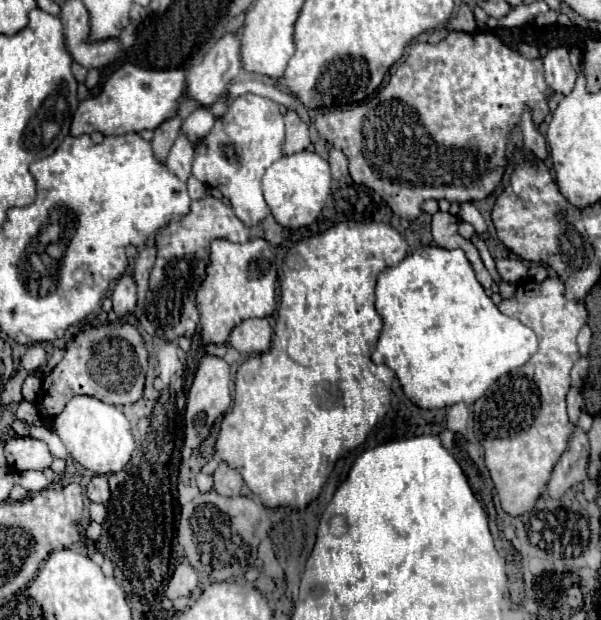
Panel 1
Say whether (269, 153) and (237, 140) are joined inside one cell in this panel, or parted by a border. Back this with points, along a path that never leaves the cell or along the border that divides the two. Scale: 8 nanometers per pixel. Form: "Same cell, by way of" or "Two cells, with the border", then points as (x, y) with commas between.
Same cell, by way of (265, 131)

